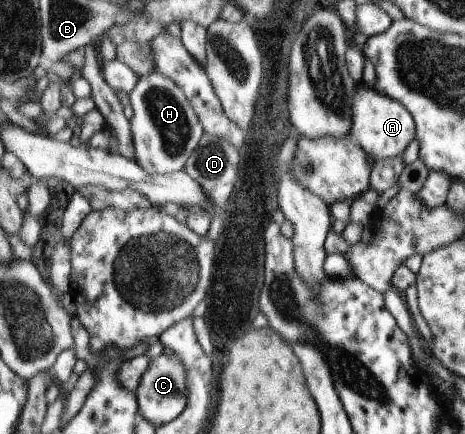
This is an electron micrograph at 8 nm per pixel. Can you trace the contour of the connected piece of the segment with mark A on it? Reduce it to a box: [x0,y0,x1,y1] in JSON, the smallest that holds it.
[351,82,417,161]

